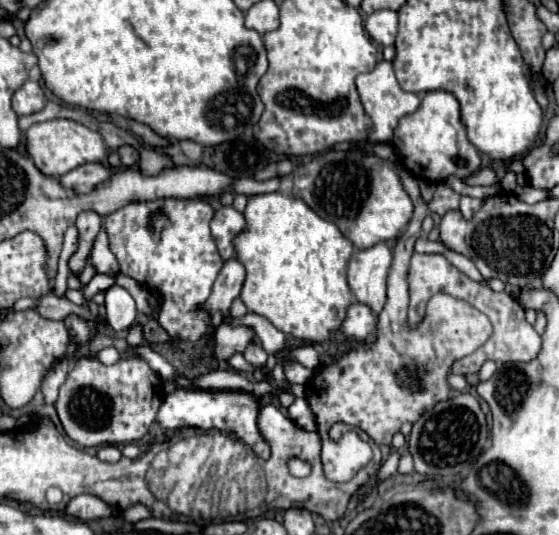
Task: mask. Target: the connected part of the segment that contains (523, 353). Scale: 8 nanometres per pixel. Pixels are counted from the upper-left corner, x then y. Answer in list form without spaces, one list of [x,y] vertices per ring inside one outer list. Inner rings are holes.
[[[414,252],[412,260],[410,260],[410,270],[408,270],[408,288],[410,288],[408,290],[410,292],[410,306],[408,306],[406,324],[410,328],[416,328],[422,322],[428,300],[438,292],[444,292],[444,294],[450,294],[458,300],[464,300],[490,318],[492,328],[494,328],[490,340],[484,346],[480,346],[474,354],[470,354],[462,360],[456,360],[452,364],[452,374],[464,374],[464,376],[476,374],[486,360],[494,360],[498,364],[500,362],[512,362],[512,360],[530,362],[532,358],[538,356],[540,346],[542,346],[542,338],[536,334],[532,324],[526,322],[524,308],[512,296],[508,296],[506,292],[494,292],[486,284],[470,280],[464,272],[454,268],[442,254],[416,254]]]

